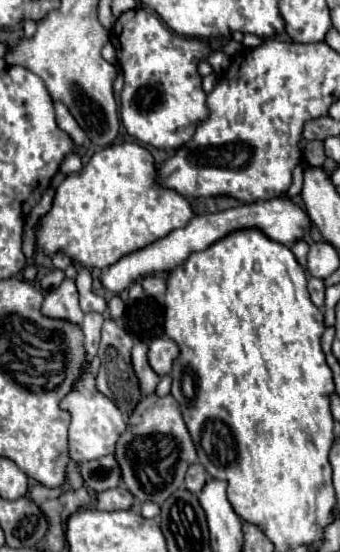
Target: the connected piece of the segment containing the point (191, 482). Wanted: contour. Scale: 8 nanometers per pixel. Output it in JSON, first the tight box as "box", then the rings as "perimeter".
{"box":[185,463,209,495],"perimeter":[[[193,463],[193,465],[189,467],[187,475],[185,475],[185,487],[187,487],[191,493],[199,495],[199,491],[205,487],[207,479],[209,479],[209,475],[207,475],[207,471],[203,469],[203,465],[201,465],[201,463]]]}

